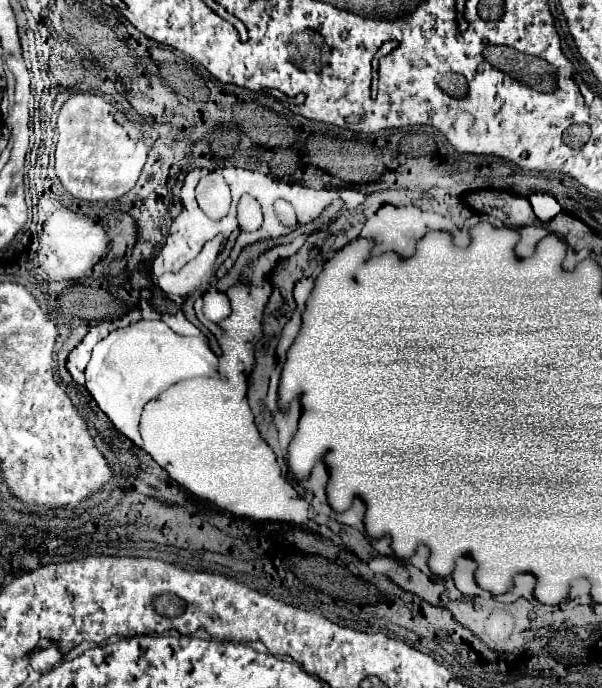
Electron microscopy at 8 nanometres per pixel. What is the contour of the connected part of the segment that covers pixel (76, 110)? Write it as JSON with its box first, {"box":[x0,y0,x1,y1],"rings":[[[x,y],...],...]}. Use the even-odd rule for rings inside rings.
{"box":[55,92,147,200],"rings":[[[77,92],[61,106],[57,118],[59,142],[55,150],[55,172],[69,194],[79,200],[117,200],[129,192],[147,162],[147,144],[133,138],[117,120],[117,108],[103,96]],[[129,162],[129,166],[127,166]],[[143,162],[143,164],[141,164]],[[141,164],[141,166],[137,166]]]}

